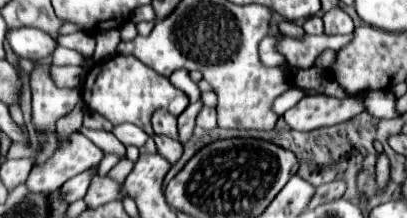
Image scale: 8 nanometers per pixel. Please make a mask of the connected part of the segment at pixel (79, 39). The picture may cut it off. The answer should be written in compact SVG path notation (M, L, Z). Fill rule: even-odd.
M87 30L69 34L69 36L59 36L57 42L59 42L61 46L65 46L65 48L77 50L77 52L83 54L85 58L93 56L93 50L95 50L95 34L93 34L93 32L87 32Z

